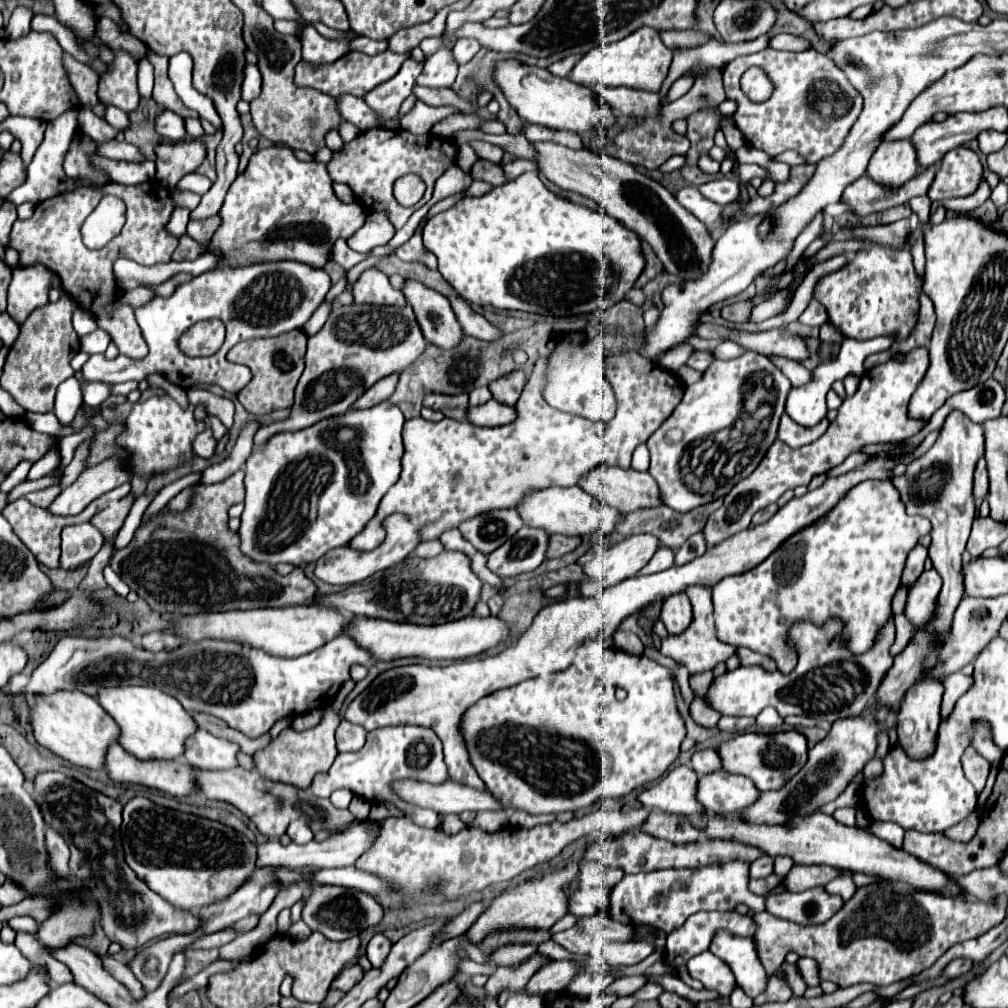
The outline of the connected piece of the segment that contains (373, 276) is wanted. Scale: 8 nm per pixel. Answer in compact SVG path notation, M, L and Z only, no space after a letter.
M376 268L364 270L362 276L354 282L354 302L356 304L392 304L404 306L406 298L402 292L396 292L388 276Z

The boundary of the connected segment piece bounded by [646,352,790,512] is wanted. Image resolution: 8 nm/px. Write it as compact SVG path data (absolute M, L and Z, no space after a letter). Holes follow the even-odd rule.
M748 352L740 358L734 358L732 362L716 360L704 372L704 378L698 384L692 384L686 388L682 402L676 406L672 416L650 436L646 444L650 450L650 470L648 472L658 482L664 504L668 504L670 508L678 512L688 512L692 508L718 500L718 498L704 496L702 482L686 478L686 474L682 472L680 460L682 460L684 450L694 440L706 438L724 428L734 428L738 422L744 424L744 428L748 428L748 462L742 462L744 466L738 464L736 468L742 468L742 470L736 470L734 476L726 478L726 484L730 488L738 480L752 474L756 466L760 464L760 460L764 458L766 450L776 440L776 430L778 430L780 416L784 412L784 398L788 396L788 392L790 392L790 380L782 378L782 372L766 356ZM762 382L768 388L762 388ZM690 482L694 482L694 486L688 486Z

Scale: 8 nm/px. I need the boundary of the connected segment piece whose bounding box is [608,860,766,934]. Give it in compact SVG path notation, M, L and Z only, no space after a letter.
M728 862L724 866L704 866L700 870L656 870L626 874L610 892L610 918L628 926L654 924L662 932L680 928L688 916L696 912L736 910L738 904L746 904L750 912L764 912L764 896L756 896L748 890L748 862Z

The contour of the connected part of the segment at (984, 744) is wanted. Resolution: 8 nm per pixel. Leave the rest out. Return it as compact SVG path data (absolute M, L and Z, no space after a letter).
M976 724L974 734L972 734L972 746L990 762L996 762L1002 758L1002 750L992 742L992 734L988 730L984 730L984 726Z

